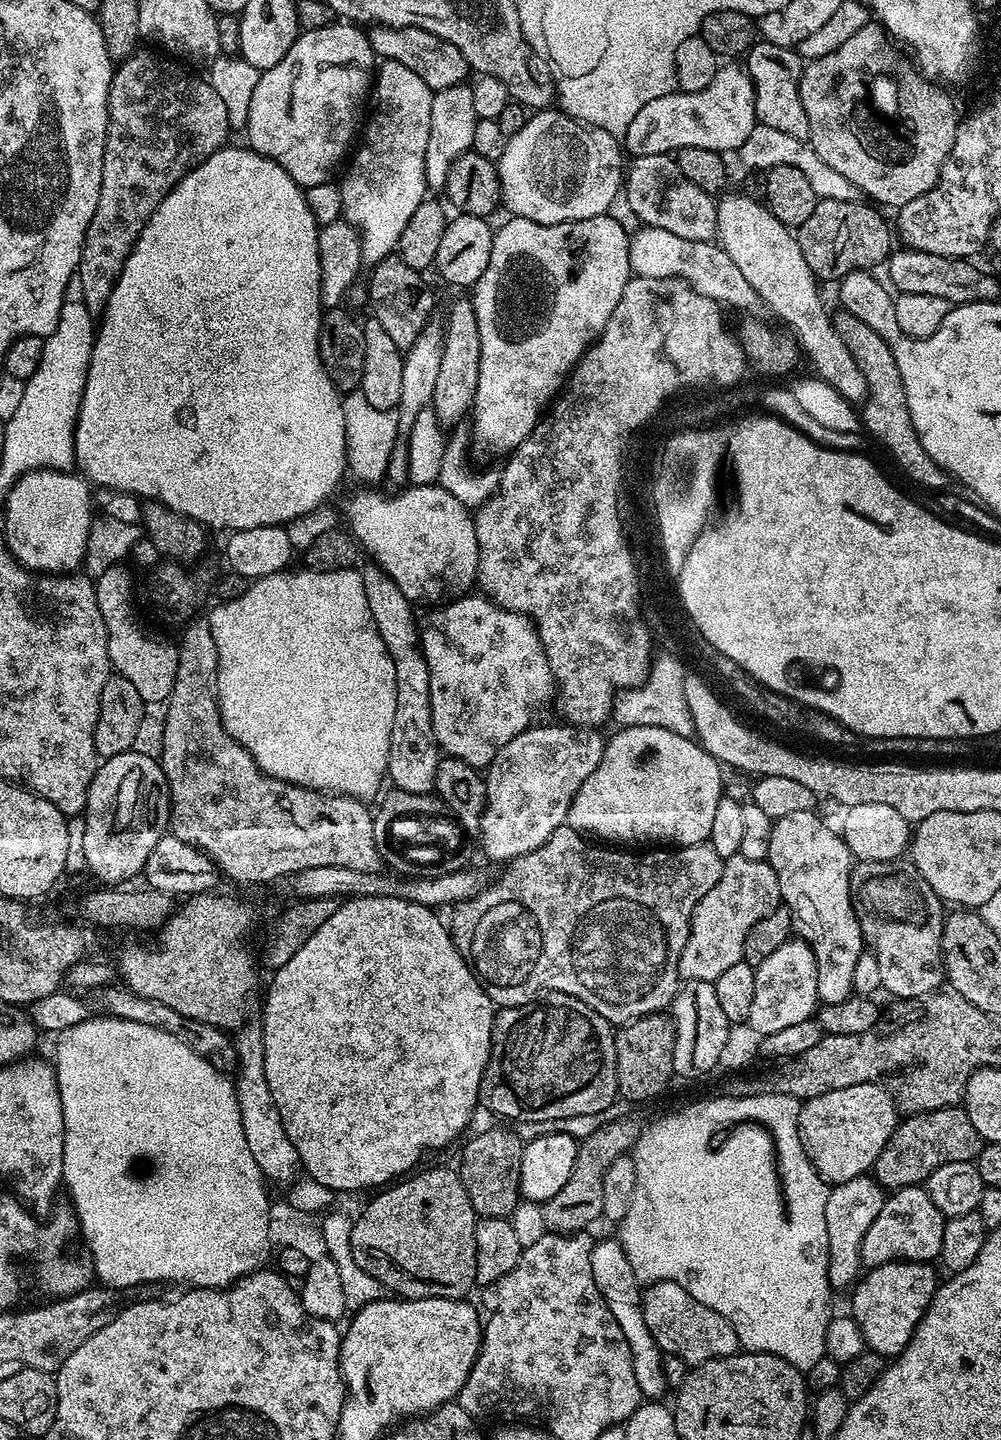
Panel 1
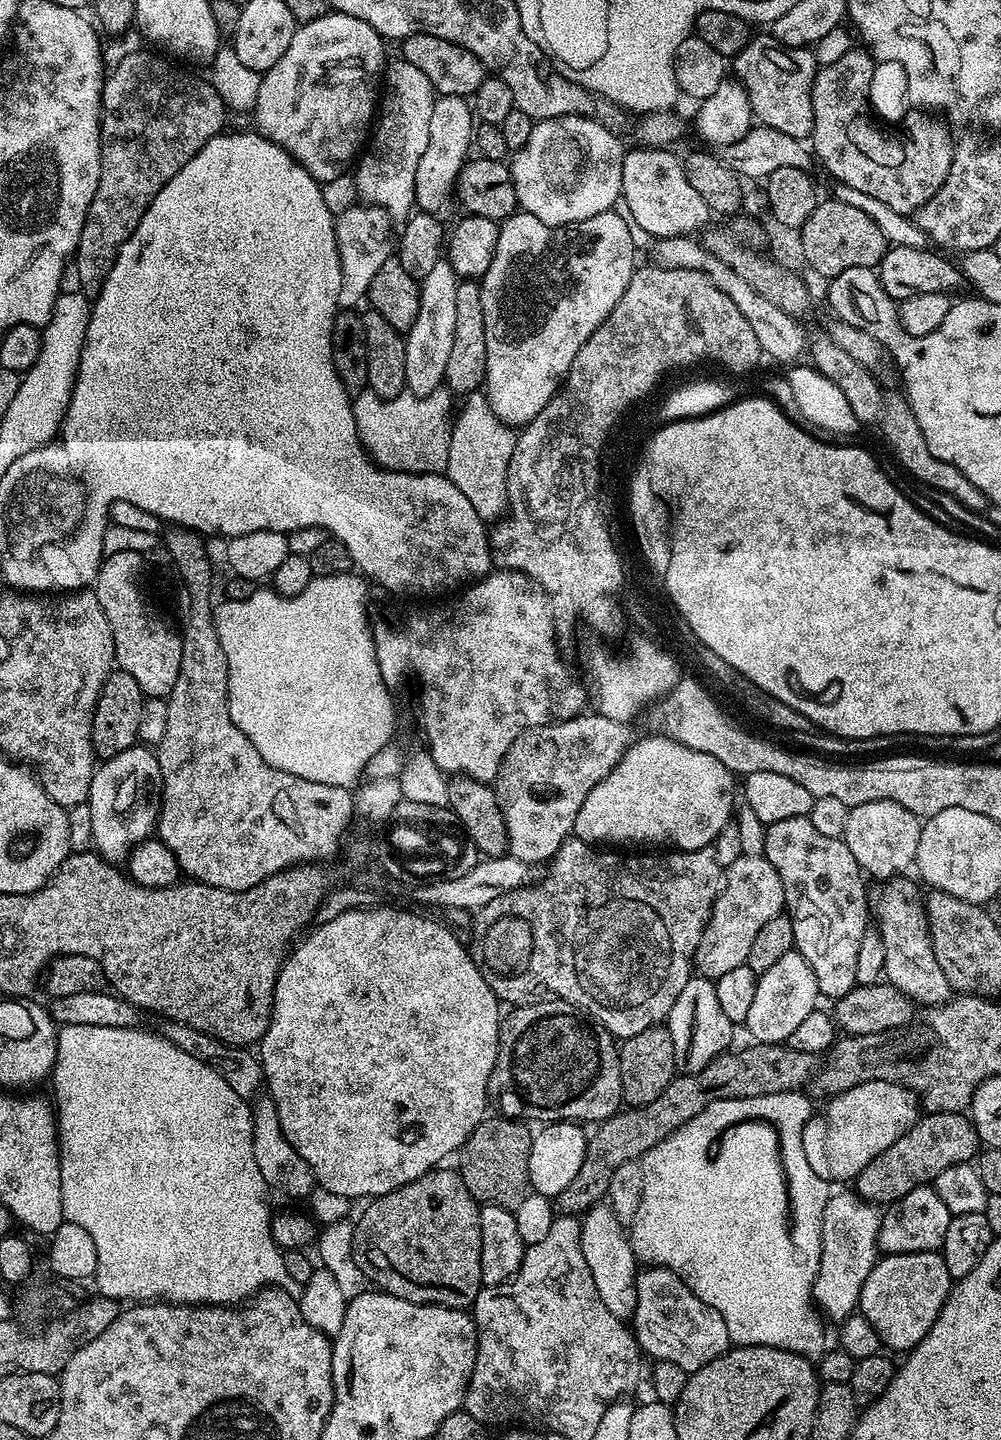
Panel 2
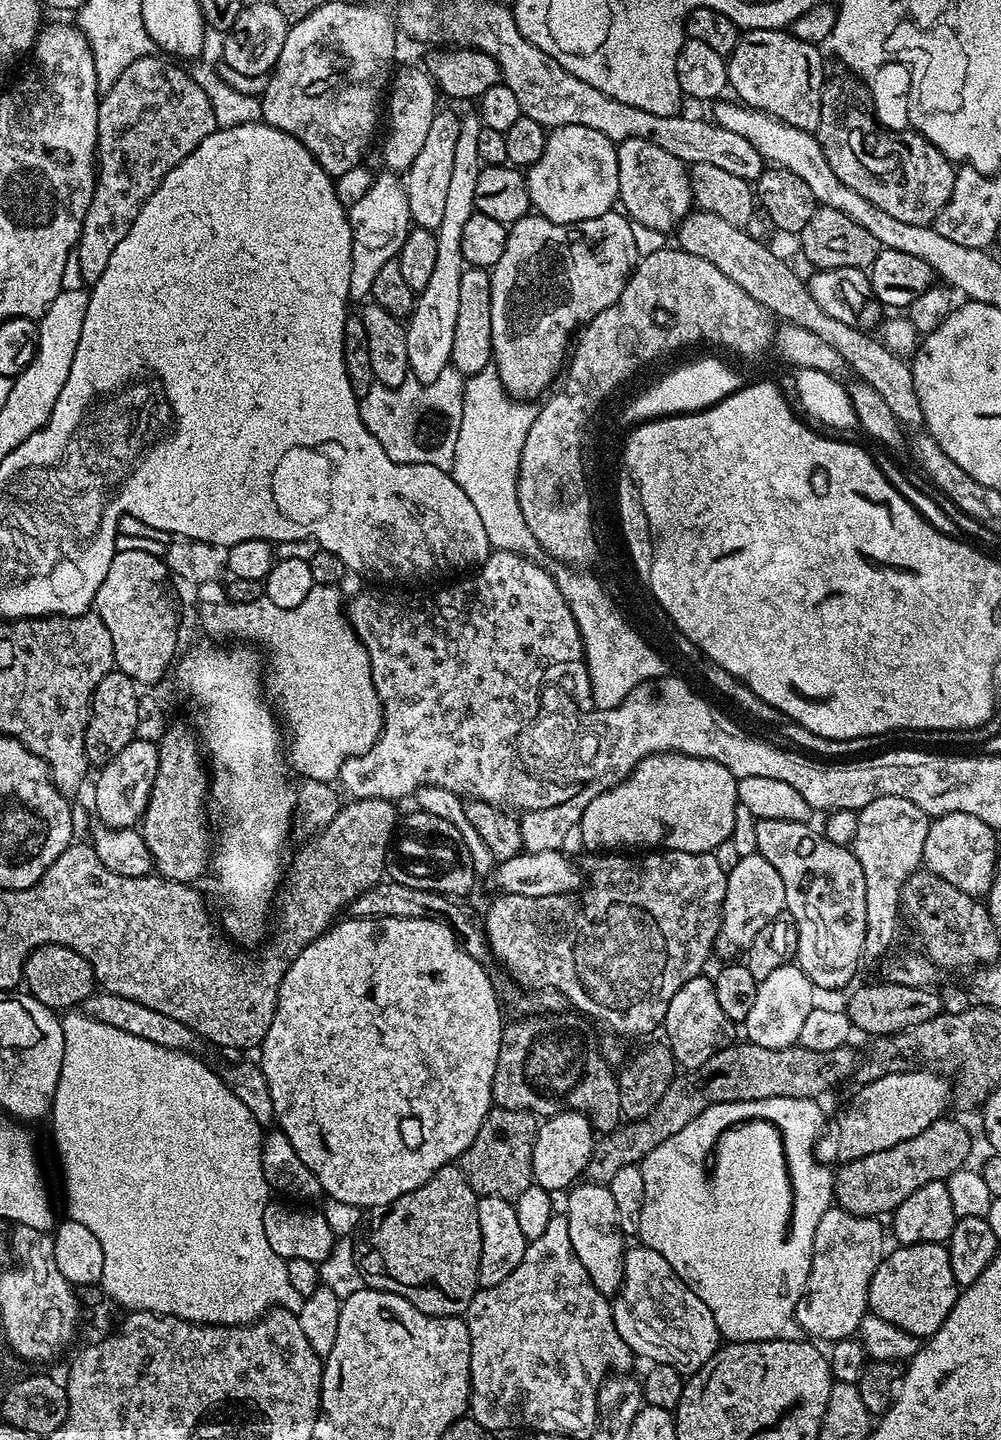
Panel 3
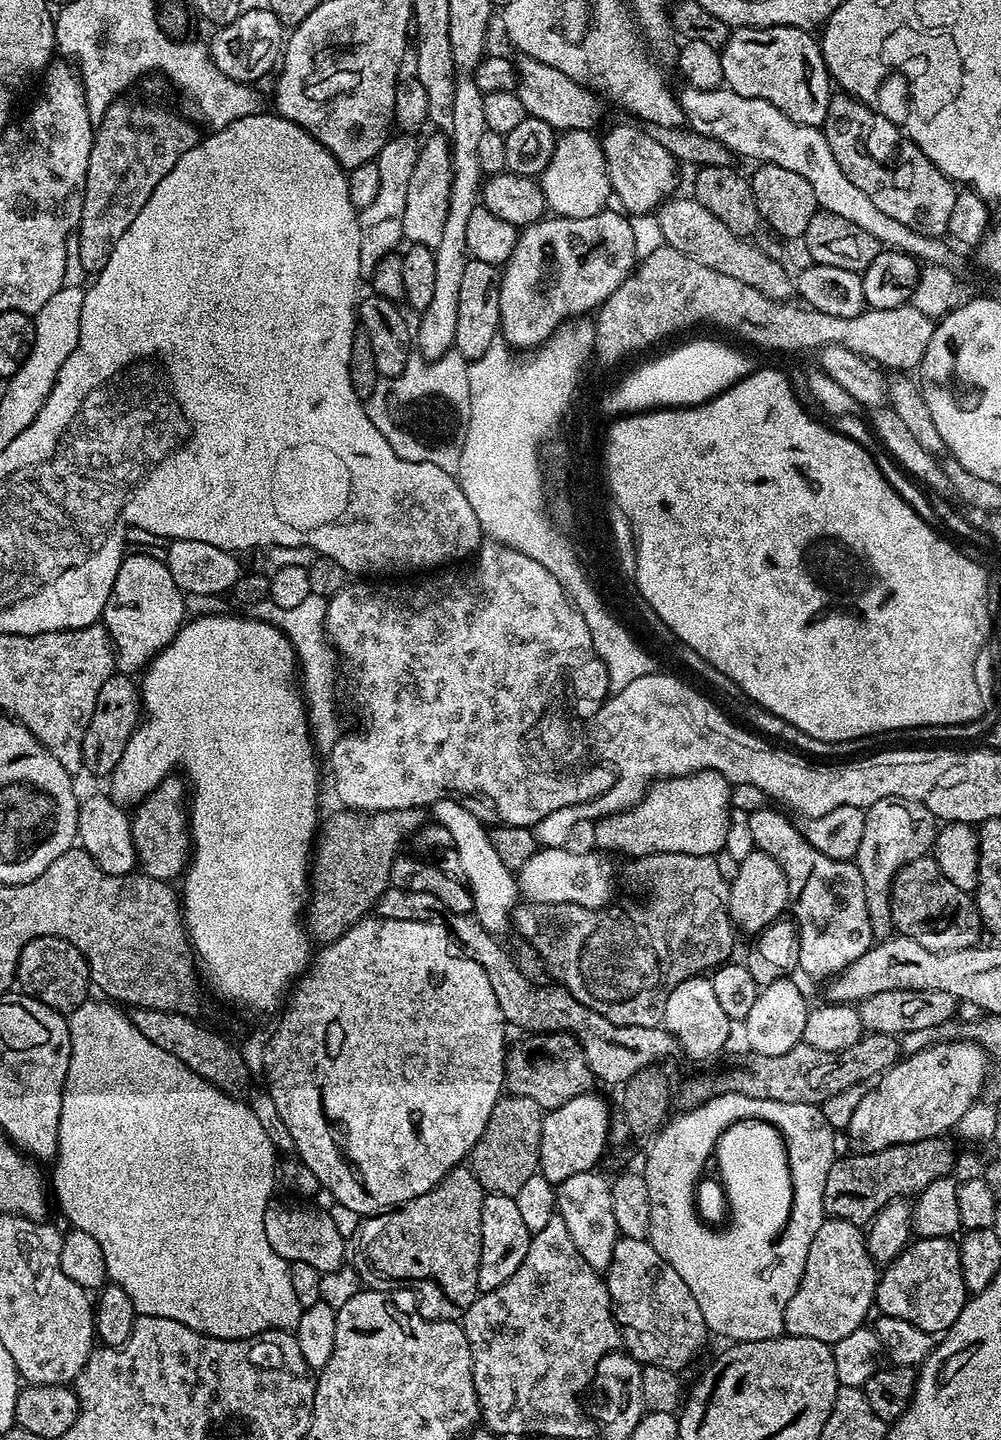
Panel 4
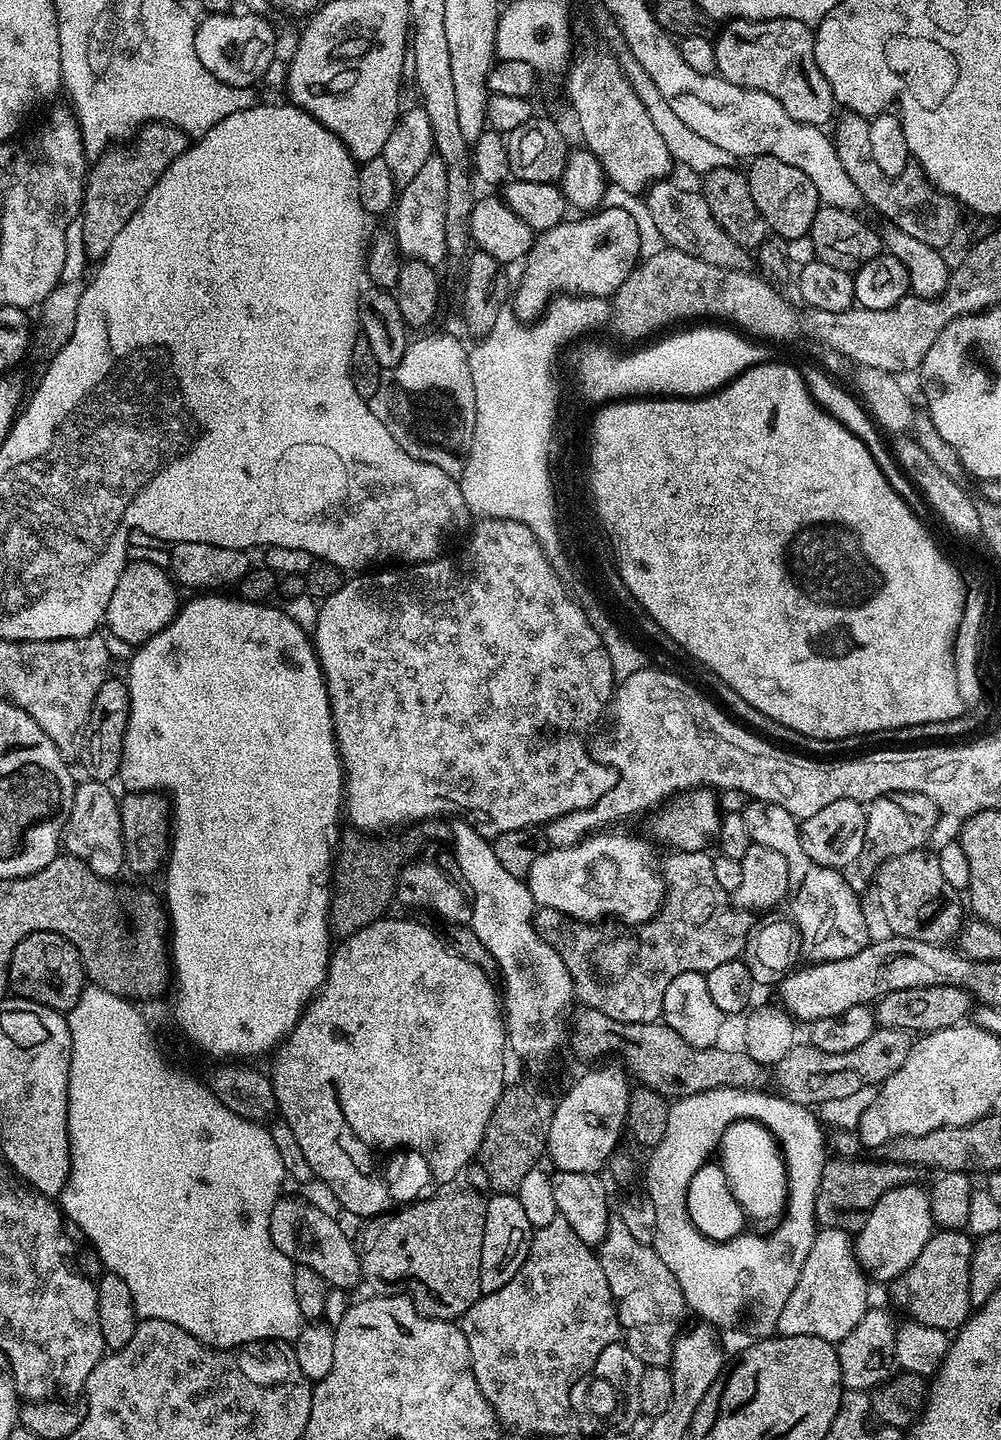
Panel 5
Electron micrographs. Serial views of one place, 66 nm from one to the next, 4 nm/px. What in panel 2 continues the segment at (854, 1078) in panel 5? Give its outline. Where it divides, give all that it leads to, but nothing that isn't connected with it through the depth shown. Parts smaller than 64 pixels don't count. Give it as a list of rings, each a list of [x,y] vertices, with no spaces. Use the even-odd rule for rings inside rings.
[[[752,1042],[749,1045],[749,1048],[740,1048],[737,1052],[729,1050],[722,1056],[714,1057],[701,1072],[695,1072],[692,1076],[677,1075],[668,1083],[666,1090],[654,1098],[654,1102],[643,1104],[640,1108],[625,1107],[608,1120],[599,1121],[597,1128],[600,1129],[588,1136],[586,1158],[578,1170],[578,1178],[574,1178],[574,1182],[570,1182],[570,1186],[555,1197],[555,1207],[564,1214],[587,1212],[607,1197],[610,1178],[614,1178],[614,1170],[618,1170],[622,1162],[639,1161],[645,1152],[702,1114],[702,1110],[714,1102],[795,1092],[811,1085],[812,1077],[822,1067],[817,1056],[789,1048],[787,1043]]]

